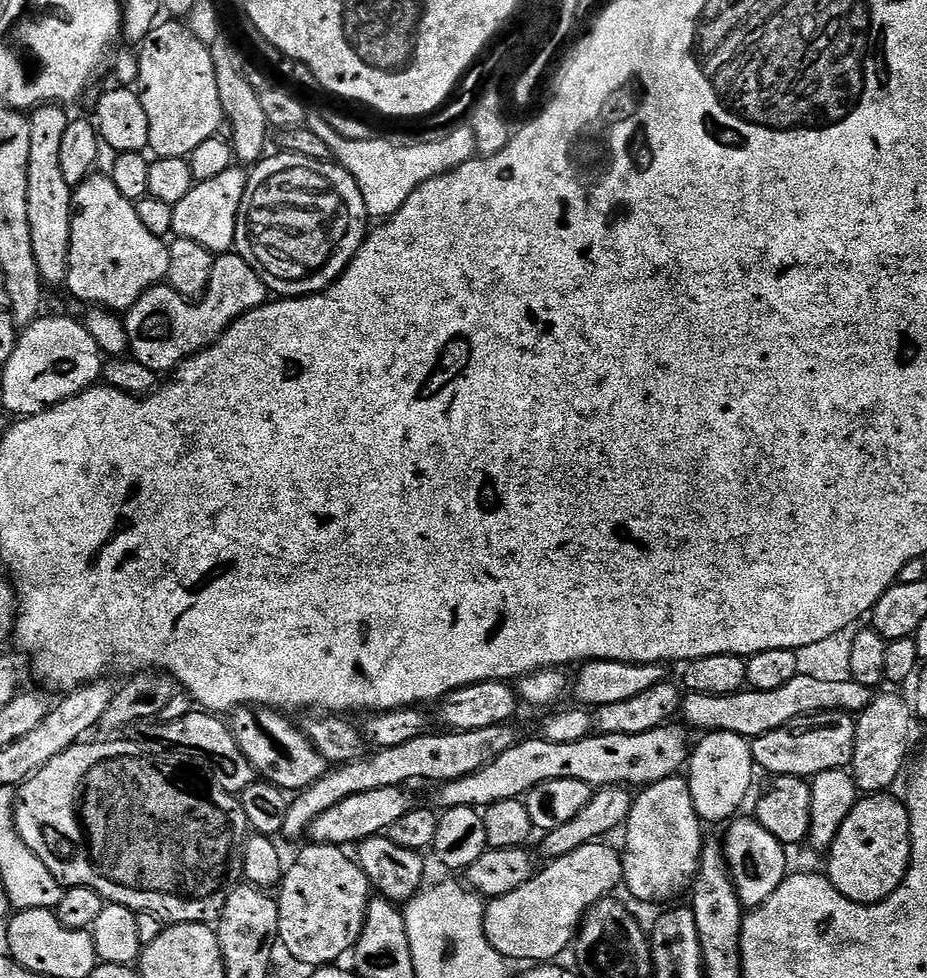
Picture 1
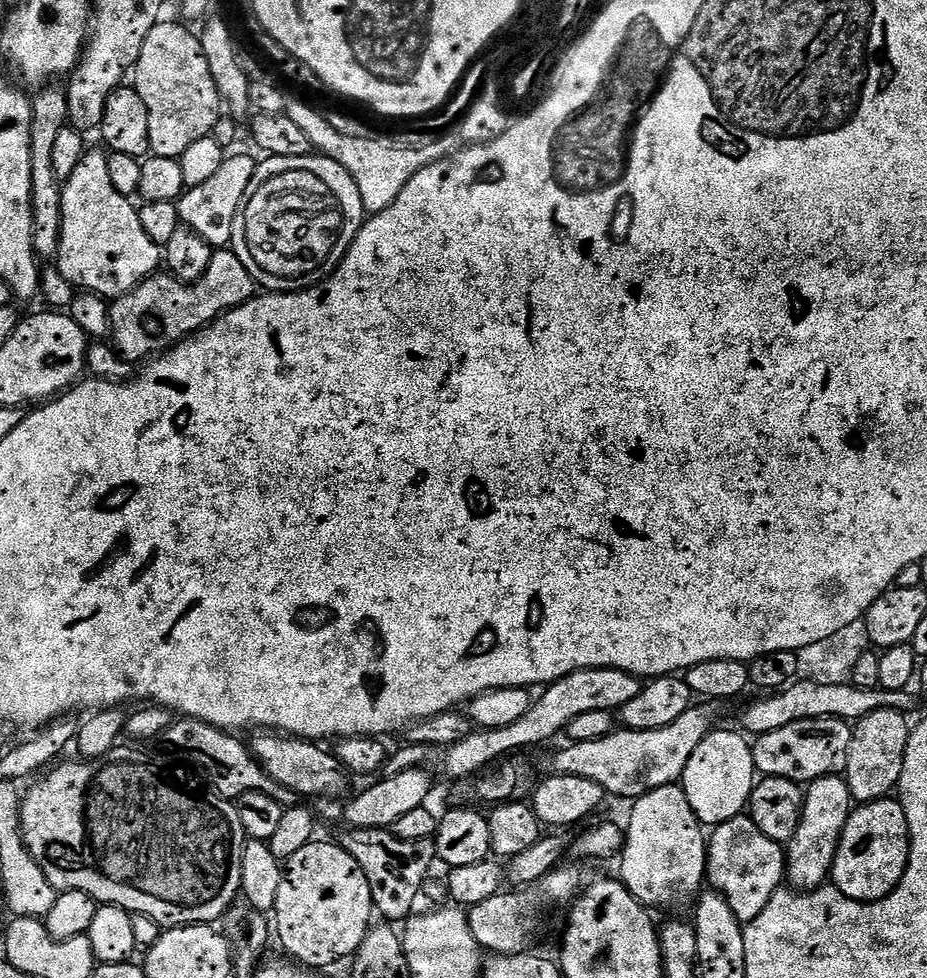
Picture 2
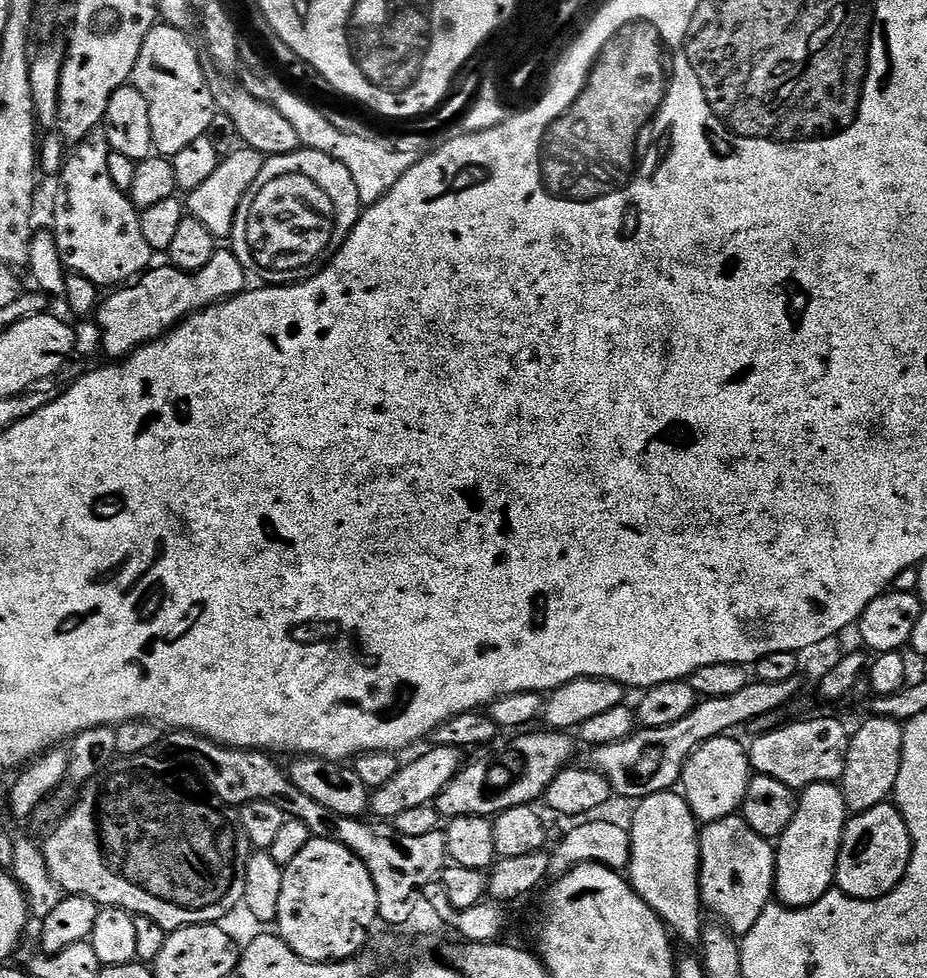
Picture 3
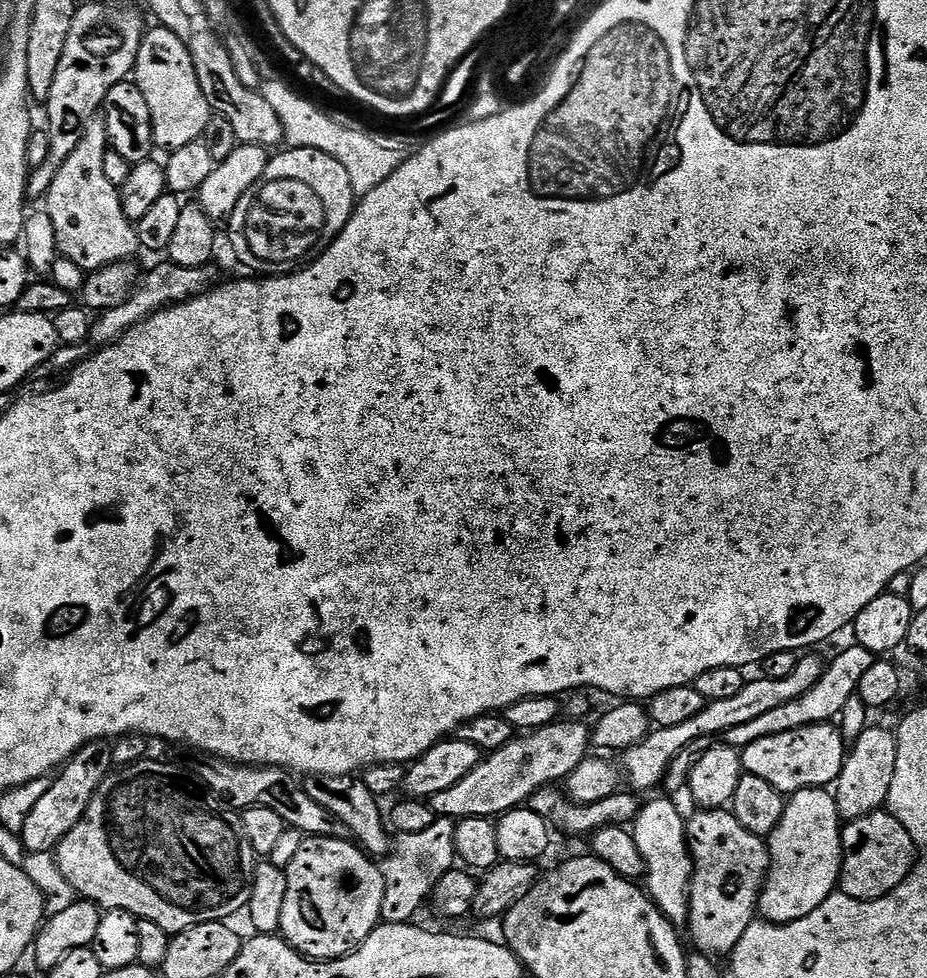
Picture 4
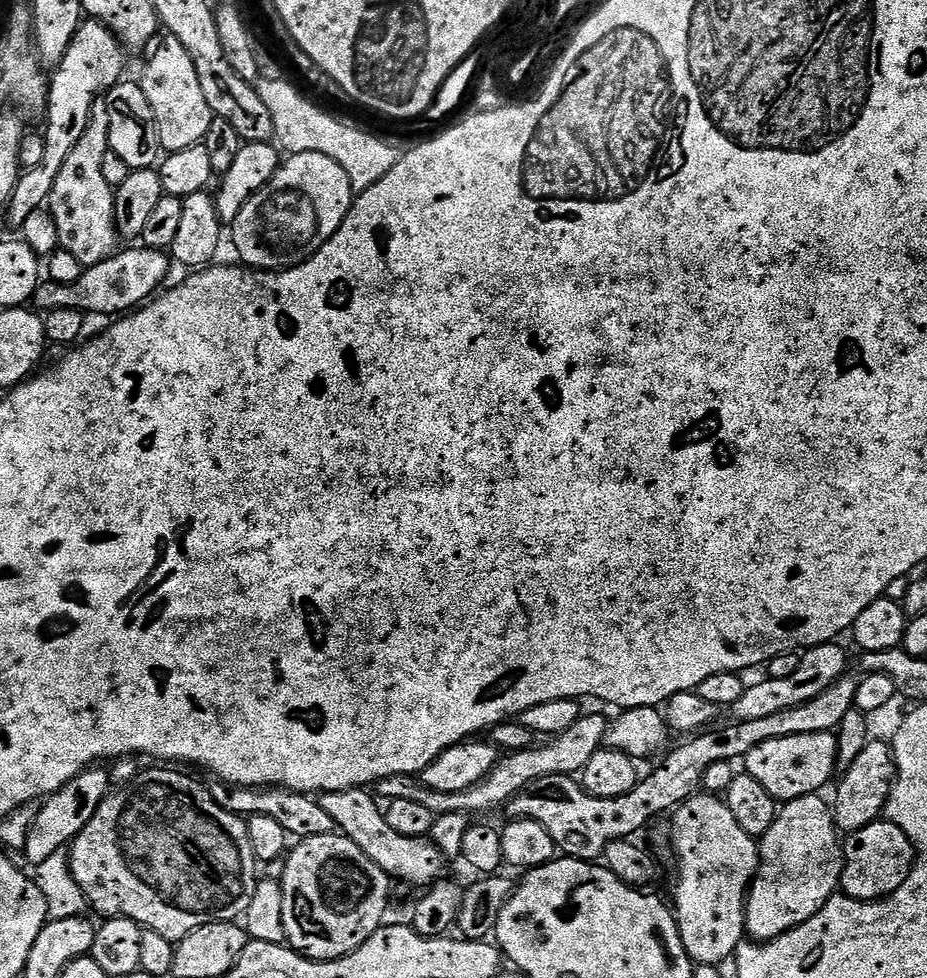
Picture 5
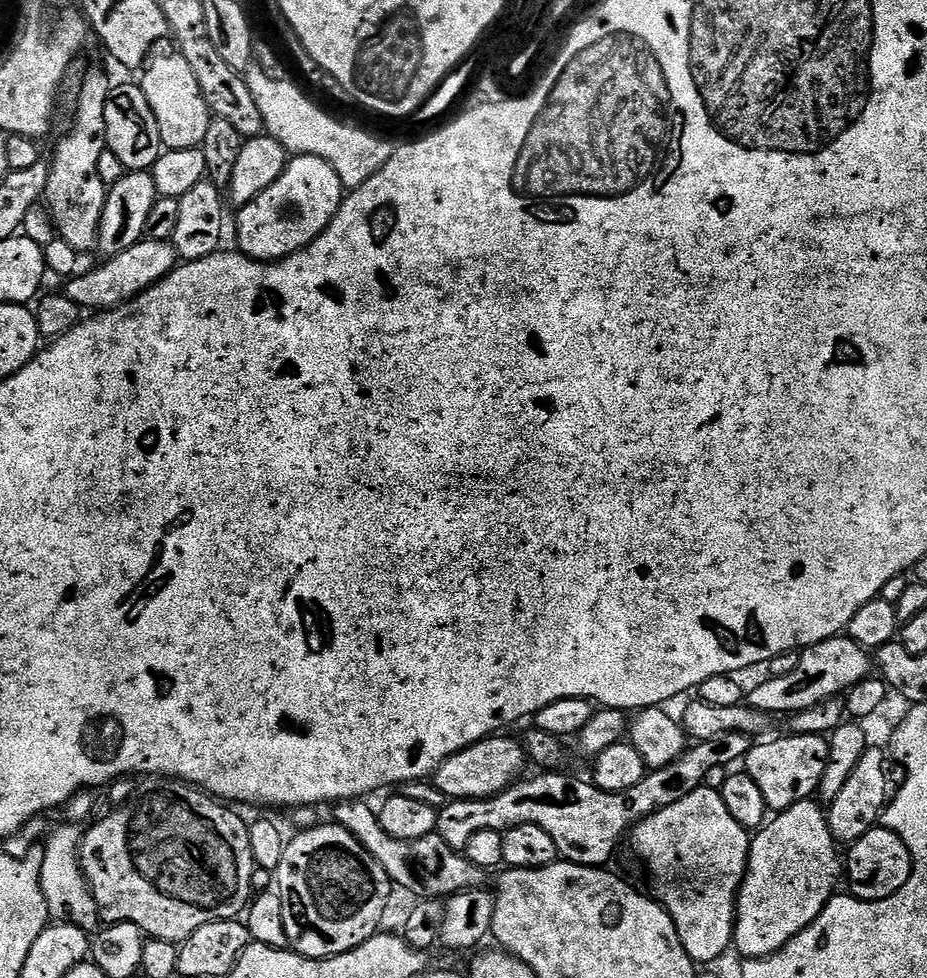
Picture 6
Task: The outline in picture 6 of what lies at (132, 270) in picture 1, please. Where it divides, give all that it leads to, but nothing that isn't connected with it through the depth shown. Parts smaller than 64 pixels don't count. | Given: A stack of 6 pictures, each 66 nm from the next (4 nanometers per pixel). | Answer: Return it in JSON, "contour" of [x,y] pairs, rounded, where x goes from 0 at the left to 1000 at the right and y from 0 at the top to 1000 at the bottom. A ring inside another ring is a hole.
{"contour":[[[99,74],[91,82],[91,87],[86,90],[86,99],[82,102],[82,124],[78,127],[73,139],[65,143],[65,148],[60,151],[56,164],[52,168],[54,182],[50,186],[50,194],[45,201],[52,217],[56,220],[57,231],[60,233],[60,240],[69,245],[71,251],[78,252],[85,260],[92,260],[105,253],[104,244],[108,238],[108,228],[110,227],[110,215],[117,201],[117,192],[110,186],[110,181],[106,178],[106,162],[117,150],[114,141],[114,100],[119,83],[108,74]]]}

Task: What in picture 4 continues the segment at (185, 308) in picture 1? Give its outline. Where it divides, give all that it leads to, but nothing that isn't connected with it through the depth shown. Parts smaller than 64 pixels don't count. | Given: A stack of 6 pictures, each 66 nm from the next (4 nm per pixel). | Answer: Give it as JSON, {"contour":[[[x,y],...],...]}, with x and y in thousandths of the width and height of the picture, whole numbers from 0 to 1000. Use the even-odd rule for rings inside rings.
{"contour":[[[184,268],[176,269],[161,276],[160,283],[156,286],[154,283],[150,287],[149,293],[139,301],[136,309],[132,309],[129,313],[115,315],[113,319],[107,320],[99,327],[97,348],[98,351],[104,351],[105,357],[115,356],[127,346],[136,343],[141,335],[149,333],[154,327],[161,327],[164,322],[174,319],[176,315],[184,315],[187,311],[194,311],[198,307],[208,307],[234,289],[232,273],[202,274]]]}

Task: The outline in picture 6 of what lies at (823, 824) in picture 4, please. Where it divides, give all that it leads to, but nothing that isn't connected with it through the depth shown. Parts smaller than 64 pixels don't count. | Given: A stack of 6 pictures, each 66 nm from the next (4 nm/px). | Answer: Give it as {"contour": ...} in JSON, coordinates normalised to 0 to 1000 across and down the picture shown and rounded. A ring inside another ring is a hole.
{"contour":[[[879,817],[866,818],[857,824],[852,824],[846,830],[838,830],[825,842],[824,846],[819,848],[810,856],[807,865],[807,889],[803,895],[803,900],[798,904],[798,913],[794,916],[794,950],[790,956],[790,964],[793,972],[799,979],[809,982],[820,982],[823,978],[833,978],[839,971],[844,971],[848,967],[848,963],[852,963],[861,955],[865,955],[865,951],[869,951],[869,947],[874,947],[878,943],[878,939],[882,939],[882,935],[887,935],[887,930],[893,924],[893,921],[899,919],[902,908],[902,899],[907,899],[908,896],[908,875],[902,872],[904,861],[899,857],[898,850],[893,844],[892,829]]]}

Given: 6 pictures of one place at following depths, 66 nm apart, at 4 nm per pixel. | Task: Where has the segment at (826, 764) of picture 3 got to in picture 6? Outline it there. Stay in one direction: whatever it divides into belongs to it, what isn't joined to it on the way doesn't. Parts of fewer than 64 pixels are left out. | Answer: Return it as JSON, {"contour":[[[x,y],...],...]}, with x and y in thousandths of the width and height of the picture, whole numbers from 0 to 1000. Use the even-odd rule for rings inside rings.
{"contour":[[[846,751],[843,757],[828,757],[825,761],[812,760],[811,766],[800,778],[800,785],[821,806],[822,816],[826,816],[830,828],[838,831],[881,813],[887,787],[891,787],[892,774],[893,759],[889,753]]]}

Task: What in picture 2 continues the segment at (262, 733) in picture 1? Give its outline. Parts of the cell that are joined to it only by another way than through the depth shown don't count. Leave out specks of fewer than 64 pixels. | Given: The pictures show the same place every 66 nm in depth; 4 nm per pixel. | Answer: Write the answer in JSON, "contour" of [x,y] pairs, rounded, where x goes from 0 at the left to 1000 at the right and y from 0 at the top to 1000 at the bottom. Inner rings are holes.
{"contour":[[[276,751],[270,757],[270,768],[285,785],[285,790],[305,806],[312,806],[320,815],[376,813],[376,790],[367,782],[367,776],[353,764],[335,757],[325,757],[310,751]]]}

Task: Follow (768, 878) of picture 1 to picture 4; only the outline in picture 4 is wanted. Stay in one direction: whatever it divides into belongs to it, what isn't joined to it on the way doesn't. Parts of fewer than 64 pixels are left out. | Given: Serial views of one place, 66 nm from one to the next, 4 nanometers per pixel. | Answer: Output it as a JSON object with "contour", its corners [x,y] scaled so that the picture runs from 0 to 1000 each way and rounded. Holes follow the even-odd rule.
{"contour":[[[751,828],[740,842],[742,865],[750,883],[740,953],[746,956],[752,974],[776,980],[780,973],[787,975],[796,967],[796,959],[817,940],[820,912],[828,897],[828,865],[821,856],[809,853],[785,828]]]}

